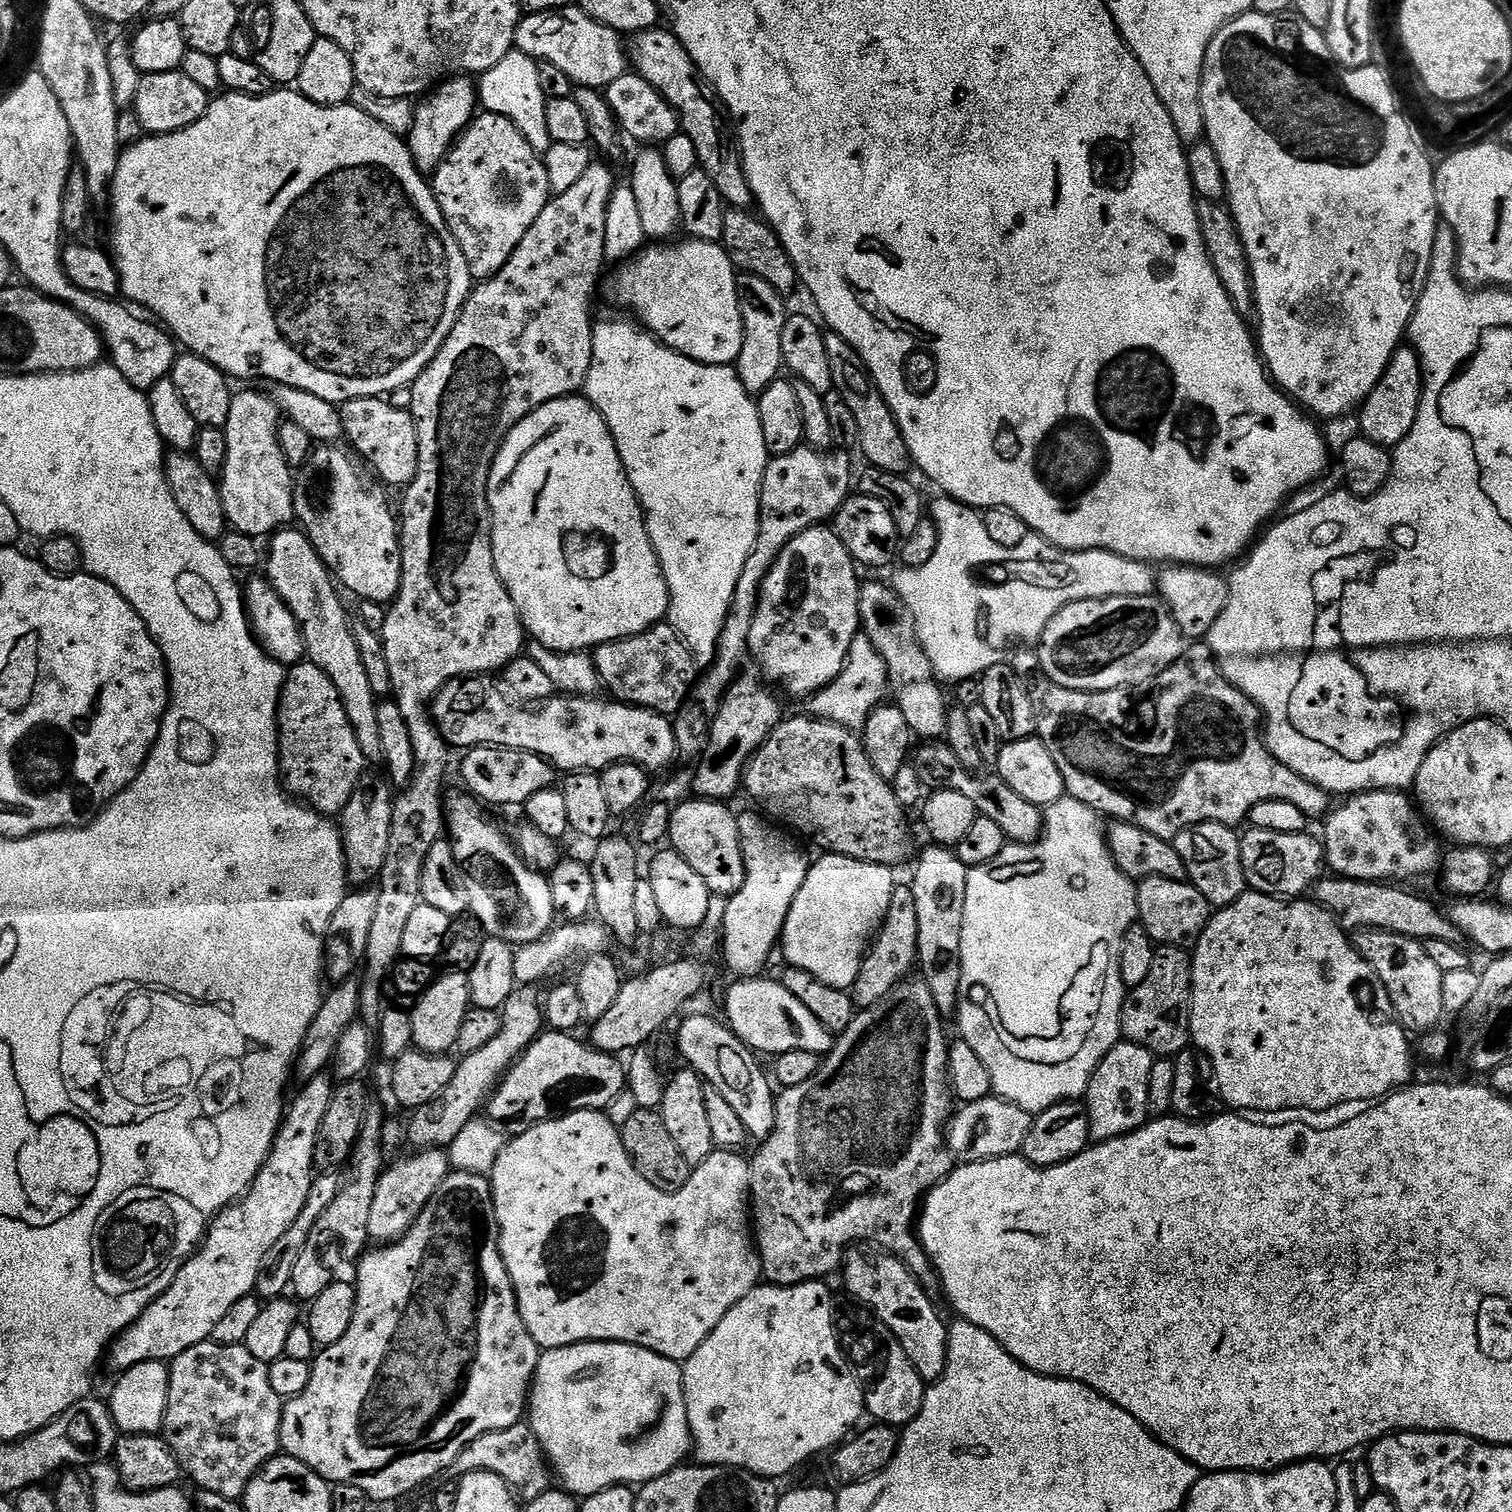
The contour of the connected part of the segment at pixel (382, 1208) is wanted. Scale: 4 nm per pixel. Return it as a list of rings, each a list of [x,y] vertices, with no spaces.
[[[420,1150],[412,1155],[416,1156],[408,1156],[394,1165],[391,1163],[380,1174],[371,1203],[368,1236],[369,1241],[377,1245],[387,1246],[405,1236],[410,1226],[414,1226],[414,1222],[422,1214],[426,1202],[434,1198],[434,1190],[442,1186],[449,1174],[450,1161],[447,1151]]]

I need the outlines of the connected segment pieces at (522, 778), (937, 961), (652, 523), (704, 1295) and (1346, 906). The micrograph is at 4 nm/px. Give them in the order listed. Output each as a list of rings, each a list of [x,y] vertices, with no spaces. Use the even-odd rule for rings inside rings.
[[[469,748],[463,756],[460,776],[464,779],[465,786],[469,788],[465,789],[477,801],[485,805],[516,804],[516,806],[523,806],[527,800],[534,798],[534,794],[538,794],[538,790],[551,788],[558,780],[557,769],[538,754],[530,754],[513,748]]]
[[[928,846],[915,861],[916,873],[910,887],[914,894],[914,910],[918,913],[918,976],[930,986],[934,994],[934,1006],[938,1006],[941,1017],[948,1018],[955,1013],[956,999],[960,997],[962,984],[962,918],[966,914],[966,878],[969,868],[956,856],[955,851],[943,846]]]
[[[604,320],[593,327],[590,374],[586,378],[582,392],[600,411],[602,418],[606,418],[606,426],[614,438],[614,446],[618,446],[618,454],[622,458],[626,474],[634,486],[641,508],[644,509],[648,537],[658,554],[658,562],[662,566],[662,574],[666,578],[672,603],[668,608],[666,623],[684,640],[684,645],[691,650],[692,658],[697,665],[707,666],[716,656],[718,638],[722,634],[722,626],[728,620],[728,611],[736,593],[738,578],[742,578],[742,566],[746,566],[746,558],[750,558],[754,542],[758,538],[760,491],[764,471],[770,459],[766,450],[766,438],[762,438],[762,422],[756,409],[756,400],[748,393],[746,386],[742,386],[735,367],[727,364],[700,364],[696,360],[686,358],[672,348],[667,348],[639,323],[629,320]]]
[[[603,1111],[569,1112],[566,1116],[543,1120],[541,1124],[527,1128],[522,1135],[511,1137],[502,1154],[498,1154],[498,1162],[490,1173],[492,1205],[496,1228],[500,1231],[500,1253],[510,1274],[516,1306],[537,1346],[547,1350],[586,1344],[590,1340],[607,1340],[609,1344],[633,1344],[667,1360],[683,1362],[690,1359],[694,1350],[698,1350],[698,1346],[702,1346],[716,1329],[718,1322],[722,1322],[722,1318],[726,1318],[726,1314],[730,1314],[730,1310],[734,1310],[734,1306],[738,1306],[738,1302],[753,1292],[762,1280],[760,1253],[756,1251],[754,1228],[750,1223],[750,1164],[740,1155],[736,1150],[713,1150],[703,1162],[693,1167],[692,1177],[682,1190],[663,1192],[650,1186],[650,1182],[638,1174],[626,1154],[620,1129],[612,1125]]]
[[[1332,874],[1317,883],[1314,889],[1314,900],[1348,930],[1377,928],[1421,942],[1441,940],[1451,944],[1465,943],[1464,931],[1451,918],[1445,913],[1443,916],[1426,897],[1415,896],[1404,888],[1407,887],[1397,886],[1392,882],[1346,880],[1342,876]]]

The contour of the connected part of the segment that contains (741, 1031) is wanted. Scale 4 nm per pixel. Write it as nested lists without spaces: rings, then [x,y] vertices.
[[[740,978],[736,985],[724,996],[724,1016],[733,1034],[757,1054],[772,1052],[773,1057],[790,1050],[806,1050],[815,1056],[823,1057],[834,1043],[833,1033],[822,1026],[784,984],[768,981],[765,978]]]

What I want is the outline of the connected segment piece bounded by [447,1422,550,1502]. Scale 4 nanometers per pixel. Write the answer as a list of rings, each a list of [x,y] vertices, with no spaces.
[[[524,1422],[510,1426],[506,1430],[494,1430],[490,1434],[482,1434],[474,1442],[470,1442],[466,1446],[466,1450],[462,1450],[462,1454],[458,1454],[458,1458],[448,1468],[447,1475],[459,1478],[471,1472],[489,1472],[494,1474],[497,1479],[503,1481],[524,1502],[538,1498],[544,1492],[549,1491],[550,1488],[550,1484],[548,1484],[548,1476],[550,1480],[550,1465],[543,1450],[540,1448],[540,1443],[534,1434],[534,1430]]]

